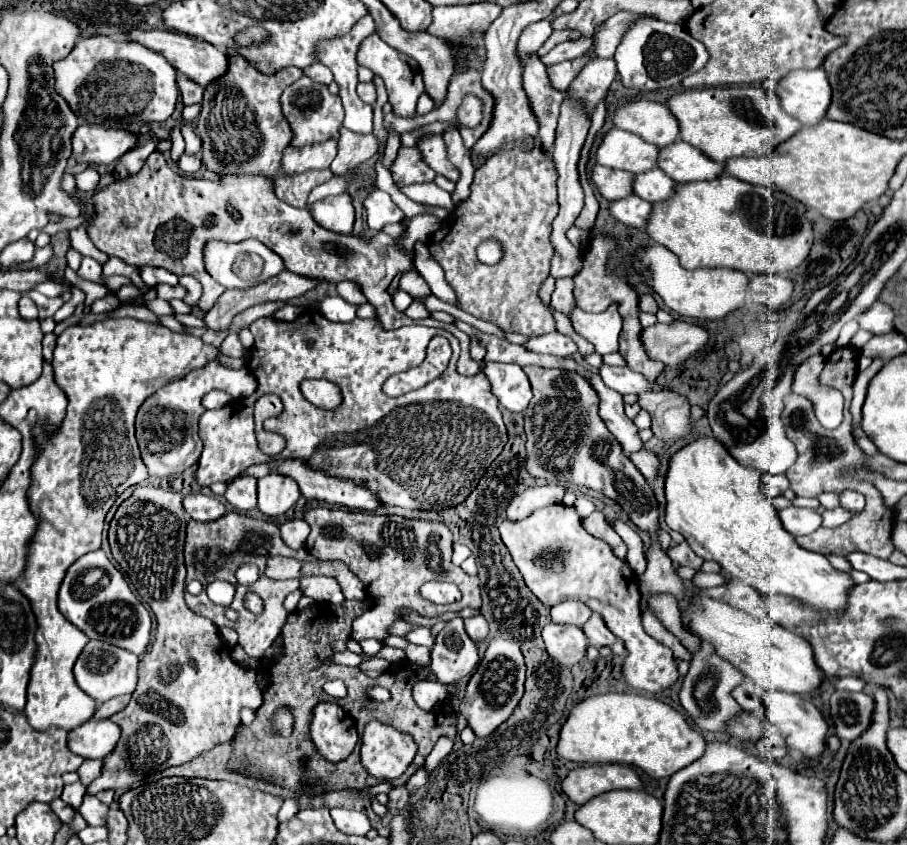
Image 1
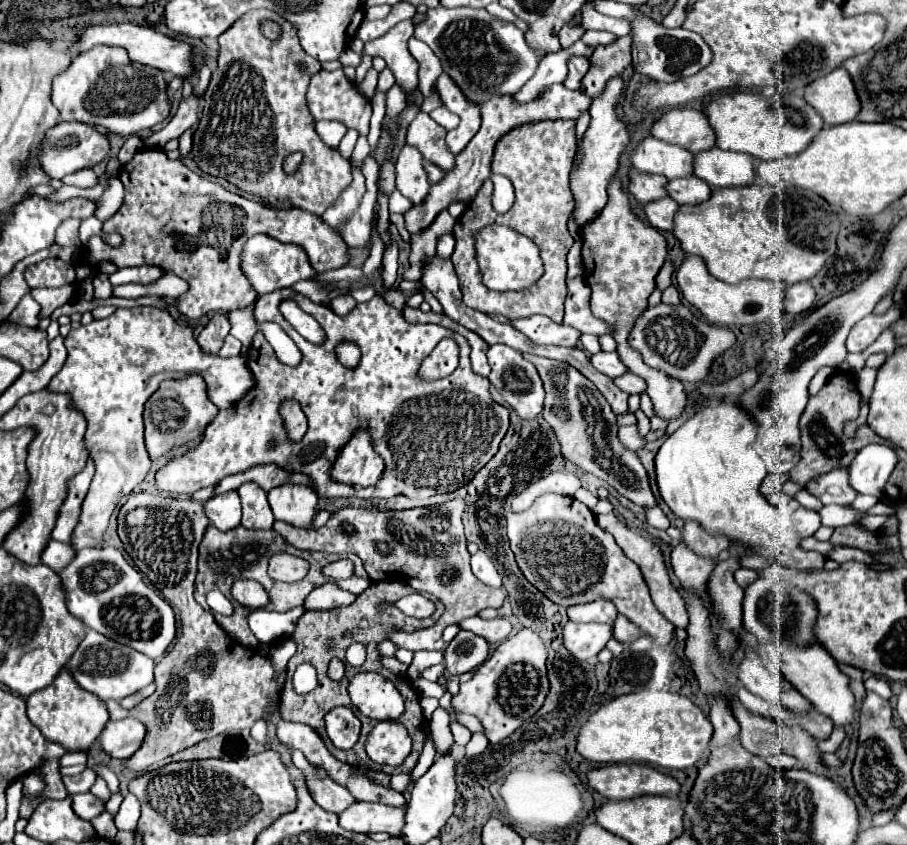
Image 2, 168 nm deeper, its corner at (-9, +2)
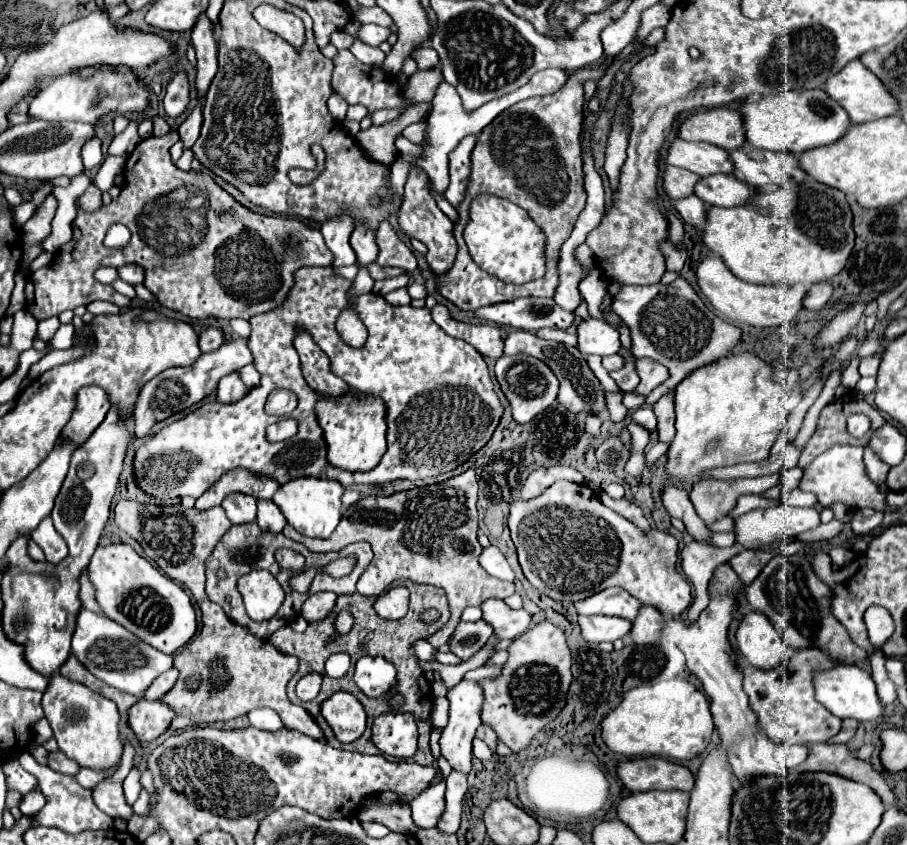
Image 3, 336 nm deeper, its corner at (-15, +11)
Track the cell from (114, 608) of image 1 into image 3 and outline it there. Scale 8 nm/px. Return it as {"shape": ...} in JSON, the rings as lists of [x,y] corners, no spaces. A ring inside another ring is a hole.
{"shape":[[[126,543],[94,551],[90,559],[90,581],[96,587],[96,597],[106,617],[168,655],[174,655],[184,647],[198,629],[196,611],[186,591]]]}

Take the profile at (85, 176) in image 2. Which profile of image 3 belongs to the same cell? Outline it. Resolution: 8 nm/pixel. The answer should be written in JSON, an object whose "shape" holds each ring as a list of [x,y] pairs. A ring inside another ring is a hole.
{"shape":[[[92,137],[84,143],[82,147],[82,161],[84,161],[84,169],[90,171],[94,167],[100,167],[104,161],[104,153],[102,153],[102,143],[98,137]]]}

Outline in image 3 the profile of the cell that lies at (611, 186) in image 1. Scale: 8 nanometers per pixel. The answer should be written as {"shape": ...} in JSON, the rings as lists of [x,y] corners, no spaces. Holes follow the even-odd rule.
{"shape":[[[668,165],[666,173],[664,173],[664,191],[672,201],[678,201],[678,199],[692,195],[694,185],[698,181],[700,181],[700,177],[696,173]]]}

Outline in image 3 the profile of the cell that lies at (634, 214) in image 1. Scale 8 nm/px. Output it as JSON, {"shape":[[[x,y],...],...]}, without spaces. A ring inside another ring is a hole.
{"shape":[[[696,195],[676,201],[674,207],[676,207],[676,211],[680,213],[680,217],[688,225],[692,225],[696,229],[704,229],[706,227],[706,203],[700,201]]]}

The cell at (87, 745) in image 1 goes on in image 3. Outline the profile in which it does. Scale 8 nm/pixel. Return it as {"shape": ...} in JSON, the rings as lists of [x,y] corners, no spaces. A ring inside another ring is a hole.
{"shape":[[[140,699],[128,711],[130,727],[142,743],[148,743],[160,737],[170,727],[174,717],[176,717],[176,711],[164,701]]]}

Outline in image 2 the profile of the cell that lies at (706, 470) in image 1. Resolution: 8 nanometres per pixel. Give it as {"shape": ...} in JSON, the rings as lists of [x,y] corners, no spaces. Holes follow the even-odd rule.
{"shape":[[[704,400],[704,410],[682,424],[658,450],[656,454],[656,474],[658,474],[658,488],[664,502],[670,506],[674,516],[682,522],[696,522],[700,528],[714,536],[724,536],[730,542],[738,542],[748,548],[756,556],[768,558],[772,564],[780,564],[782,568],[794,570],[824,570],[826,558],[818,552],[804,550],[800,546],[800,536],[792,528],[782,528],[784,512],[772,506],[760,492],[760,484],[766,478],[766,466],[762,458],[754,450],[756,442],[756,426],[750,418],[744,418],[742,410],[734,406],[730,400]]]}

